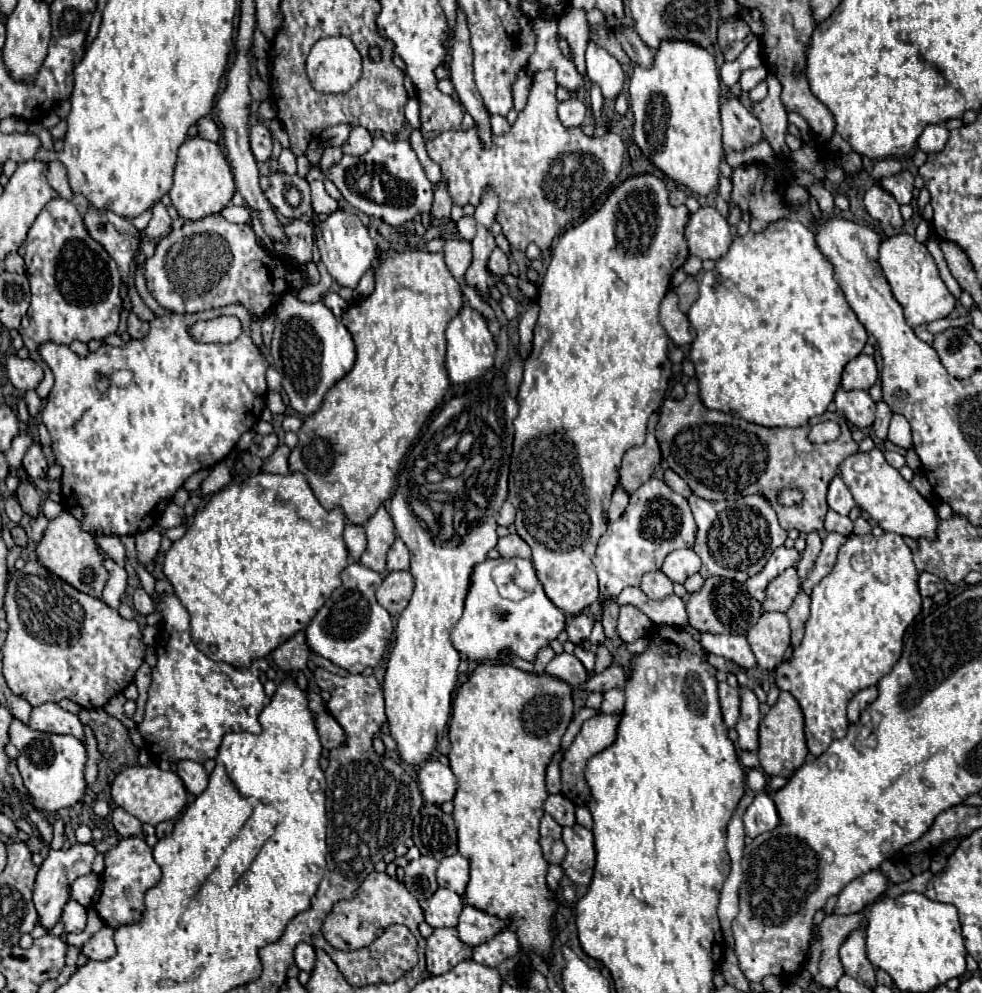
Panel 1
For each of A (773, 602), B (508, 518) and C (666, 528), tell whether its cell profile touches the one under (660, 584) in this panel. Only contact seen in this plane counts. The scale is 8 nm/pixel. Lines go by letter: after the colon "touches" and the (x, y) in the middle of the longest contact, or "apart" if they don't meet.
A: apart
B: apart
C: touches (645, 573)

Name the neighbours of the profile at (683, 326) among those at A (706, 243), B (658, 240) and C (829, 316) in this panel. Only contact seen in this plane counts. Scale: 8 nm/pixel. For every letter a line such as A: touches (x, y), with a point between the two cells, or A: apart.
A: apart
B: touches (660, 320)
C: touches (693, 328)

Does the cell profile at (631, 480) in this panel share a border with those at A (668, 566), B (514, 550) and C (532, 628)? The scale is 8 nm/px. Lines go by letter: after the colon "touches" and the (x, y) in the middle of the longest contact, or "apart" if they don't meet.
A: apart
B: apart
C: apart

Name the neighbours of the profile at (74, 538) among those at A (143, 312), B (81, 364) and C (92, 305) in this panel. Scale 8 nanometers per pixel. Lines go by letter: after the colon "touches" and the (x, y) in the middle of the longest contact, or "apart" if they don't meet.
A: apart
B: touches (80, 522)
C: apart

